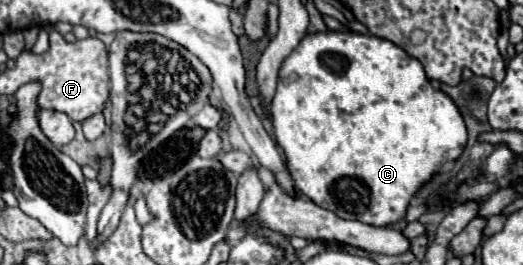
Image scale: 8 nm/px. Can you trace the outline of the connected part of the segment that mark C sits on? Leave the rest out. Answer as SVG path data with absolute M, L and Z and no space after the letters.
M329 30L329 32L319 32L319 34L307 34L301 40L301 44L285 58L285 62L281 66L277 92L275 92L273 104L271 104L271 114L273 114L275 140L285 154L287 168L289 168L289 174L291 174L295 186L307 198L311 198L317 206L333 210L341 218L361 220L371 226L389 226L389 224L397 224L399 220L403 220L411 198L417 194L417 190L421 190L423 182L431 180L439 172L439 168L443 166L443 160L457 160L467 144L467 130L465 130L465 122L463 122L459 108L451 102L451 98L443 90L437 90L431 86L429 78L423 72L421 62L411 58L399 46L395 46L393 42L387 42L385 38L357 34L357 32Z

